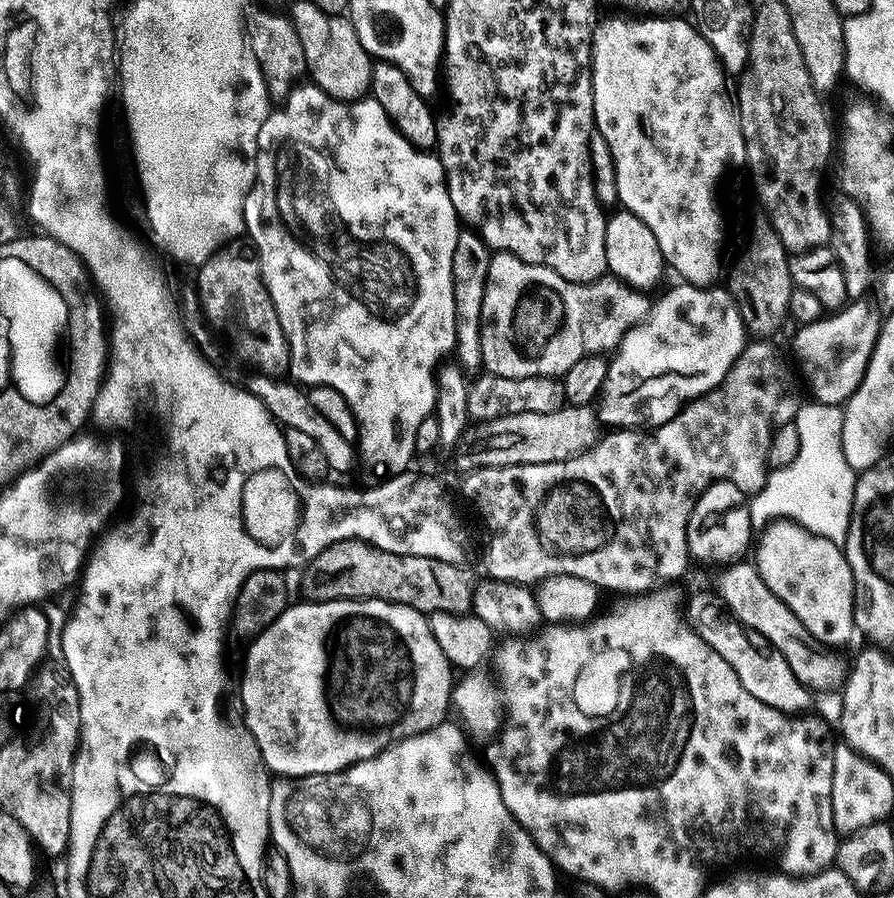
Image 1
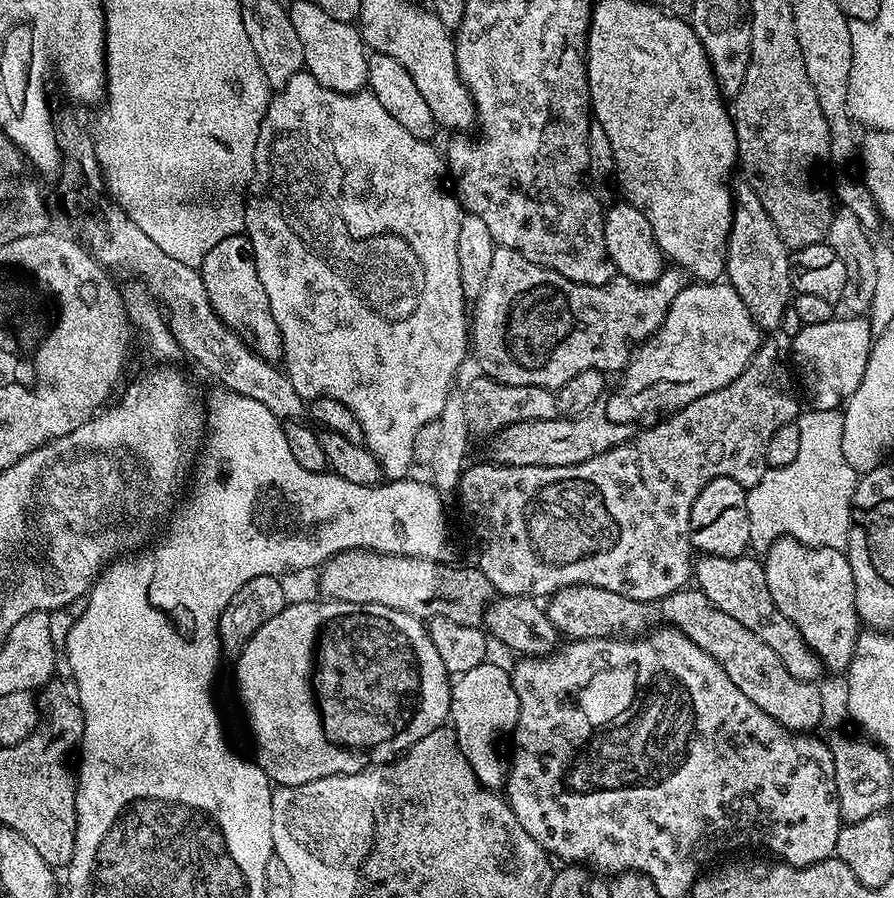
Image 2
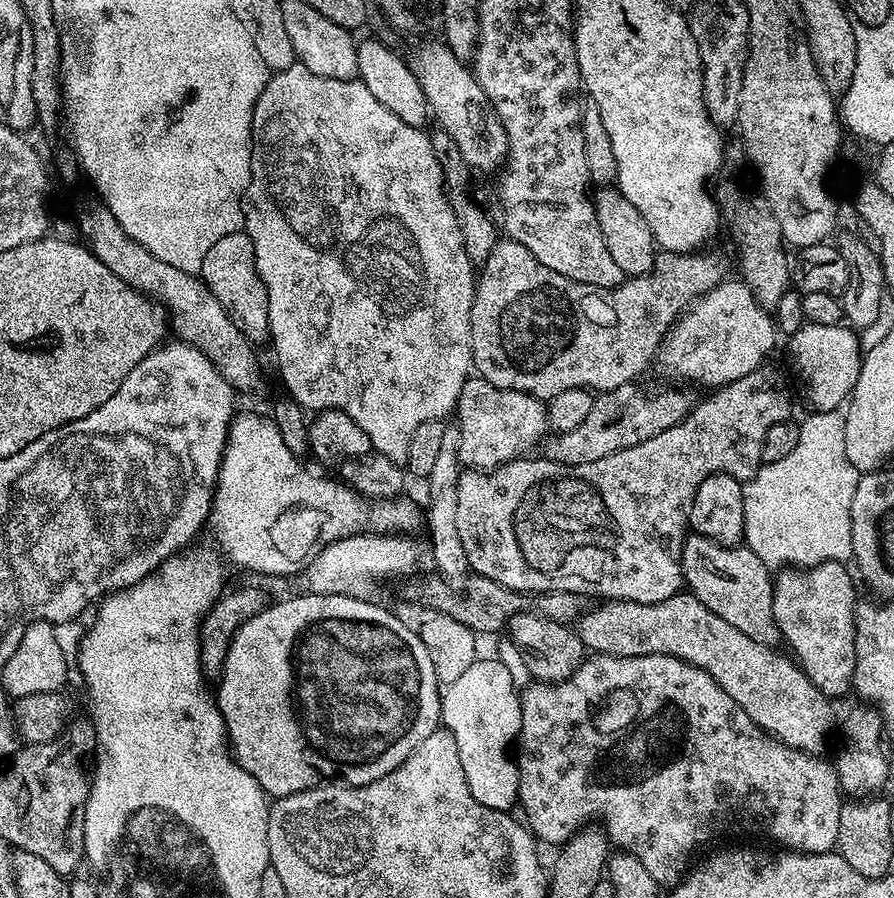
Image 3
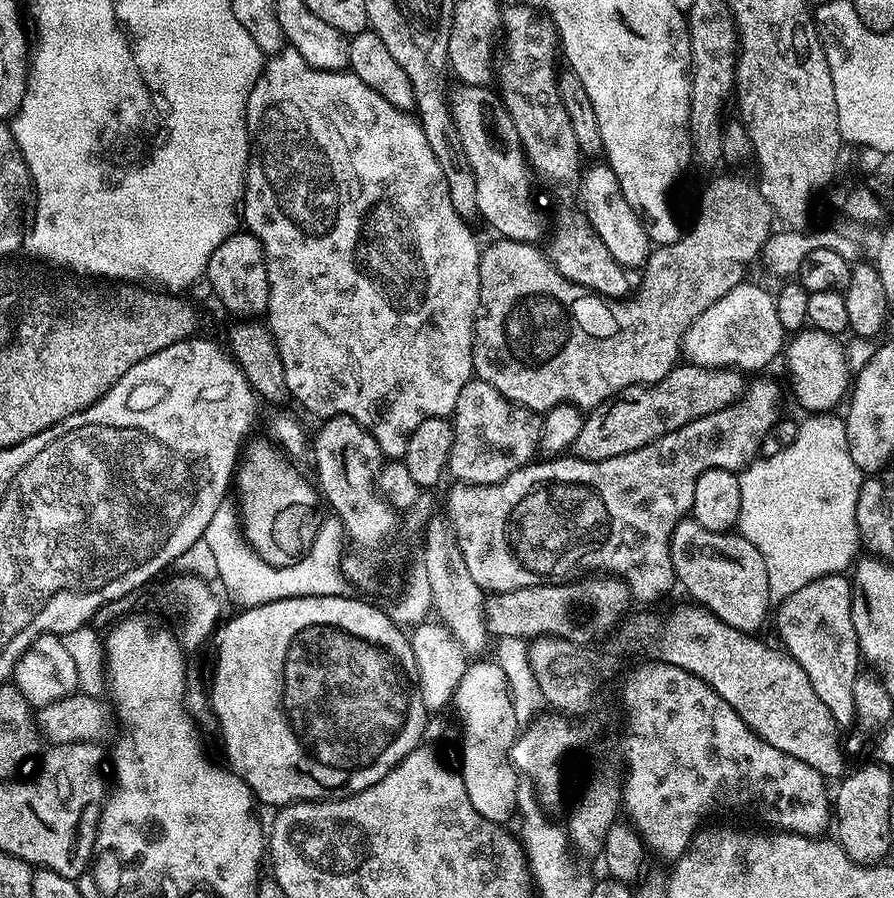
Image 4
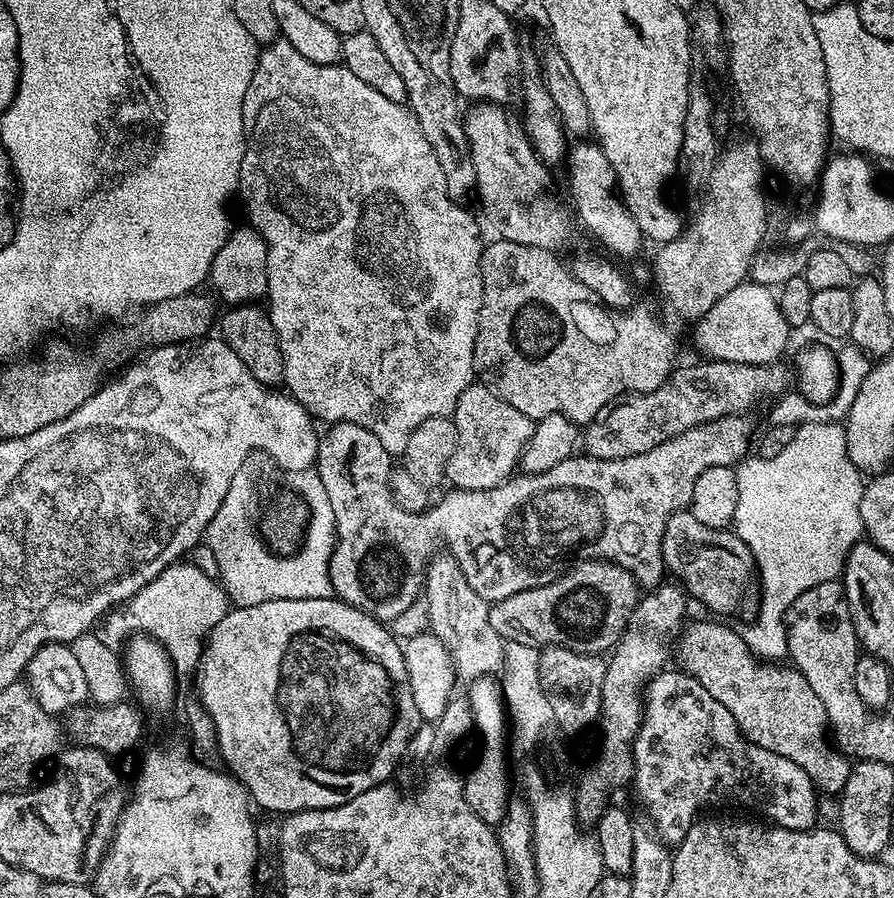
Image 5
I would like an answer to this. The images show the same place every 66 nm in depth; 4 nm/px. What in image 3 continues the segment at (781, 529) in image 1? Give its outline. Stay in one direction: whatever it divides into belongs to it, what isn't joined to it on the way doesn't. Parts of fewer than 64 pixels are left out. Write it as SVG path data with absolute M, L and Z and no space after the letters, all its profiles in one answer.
M831 560L825 564L815 564L813 568L784 570L777 575L780 576L777 580L775 577L772 590L774 622L779 624L785 633L816 632L816 636L792 636L788 644L792 647L791 655L798 661L799 667L803 668L804 673L812 679L812 685L829 698L835 698L844 691L849 691L852 688L852 676L856 673L854 638L858 595L856 596L856 588L852 585L853 573L851 571L848 573L844 568L847 567L841 561Z

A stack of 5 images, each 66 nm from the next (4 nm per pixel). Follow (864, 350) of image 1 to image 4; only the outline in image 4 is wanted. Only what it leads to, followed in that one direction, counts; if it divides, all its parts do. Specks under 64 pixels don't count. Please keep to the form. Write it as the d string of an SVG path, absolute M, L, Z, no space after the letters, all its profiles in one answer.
M809 327L791 337L786 344L788 376L792 379L792 396L808 414L828 414L840 399L850 392L850 369L845 345L839 339L817 328Z

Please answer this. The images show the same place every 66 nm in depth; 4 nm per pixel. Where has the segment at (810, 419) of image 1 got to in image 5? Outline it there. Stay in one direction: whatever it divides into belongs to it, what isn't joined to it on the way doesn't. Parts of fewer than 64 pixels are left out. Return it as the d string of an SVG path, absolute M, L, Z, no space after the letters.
M840 422L831 423L801 423L794 434L794 442L790 442L790 446L786 446L786 450L782 450L782 454L778 454L775 458L762 460L759 458L748 458L736 468L736 481L738 482L738 510L734 521L734 531L737 536L742 538L742 542L752 551L752 559L754 561L755 571L758 573L758 584L760 580L760 588L764 591L764 597L760 600L760 613L756 616L756 624L752 624L748 628L748 632L743 633L744 640L748 643L749 648L757 657L767 658L769 661L776 662L788 656L788 629L786 627L785 617L788 615L788 607L794 602L794 598L798 598L798 594L802 594L807 588L818 586L827 580L835 580L844 571L844 563L848 560L850 550L861 539L864 532L864 524L860 521L860 503L862 502L862 494L864 493L866 484L862 479L862 473L859 468L854 466L854 462L848 453L848 433L845 425Z

